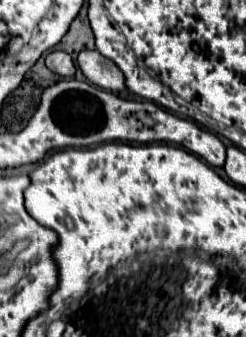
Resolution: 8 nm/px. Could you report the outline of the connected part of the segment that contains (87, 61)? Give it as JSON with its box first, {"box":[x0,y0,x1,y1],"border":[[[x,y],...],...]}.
{"box":[77,49,123,91],"border":[[[83,49],[77,55],[77,67],[83,75],[101,89],[107,91],[123,91],[123,73],[119,73],[117,65],[111,59],[105,59],[99,51]]]}

